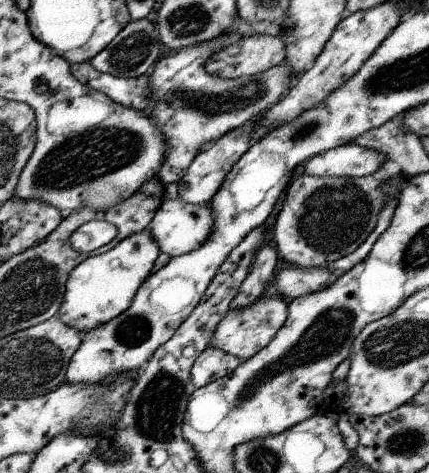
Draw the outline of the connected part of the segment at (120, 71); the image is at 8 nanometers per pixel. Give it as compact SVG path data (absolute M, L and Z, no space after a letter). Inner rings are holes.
M147 18L130 20L100 53L89 62L96 71L104 72L122 79L135 78L146 74L148 67L152 67L164 52L154 23Z

